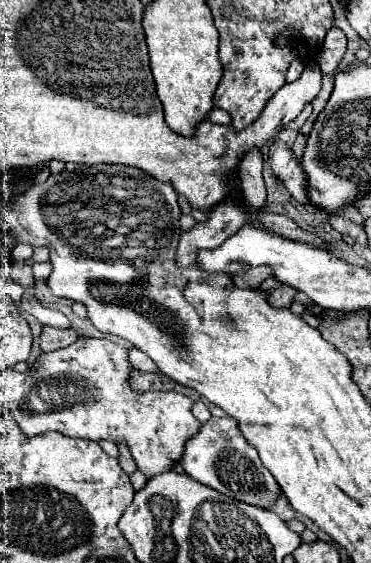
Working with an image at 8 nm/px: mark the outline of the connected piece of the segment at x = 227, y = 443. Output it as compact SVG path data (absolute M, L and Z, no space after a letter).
M229 416L207 420L199 428L199 432L187 440L179 464L193 480L253 506L267 508L279 496L279 486L275 484L275 478L271 476L271 472L267 472L267 468L263 468L255 448L245 444L237 422Z

